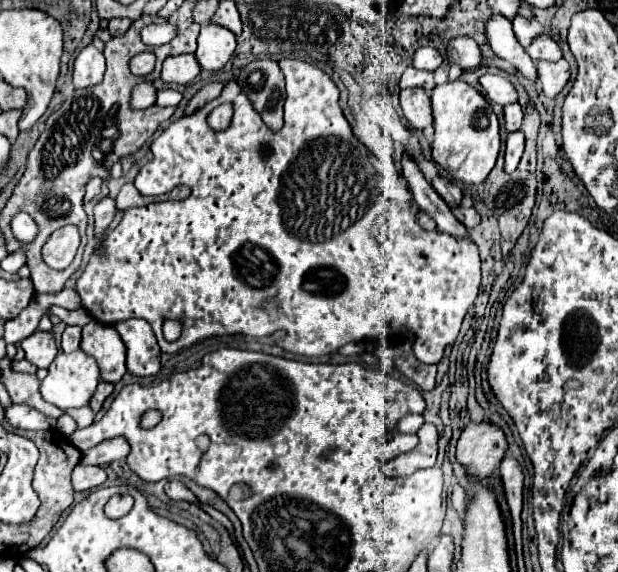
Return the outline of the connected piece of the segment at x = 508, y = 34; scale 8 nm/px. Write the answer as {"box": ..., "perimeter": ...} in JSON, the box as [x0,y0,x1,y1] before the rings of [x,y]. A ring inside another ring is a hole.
{"box":[486,16,536,82],"perimeter":[[[494,16],[486,24],[486,38],[500,58],[514,64],[530,82],[536,82],[536,66],[516,40],[510,20],[506,20],[504,16]]]}

